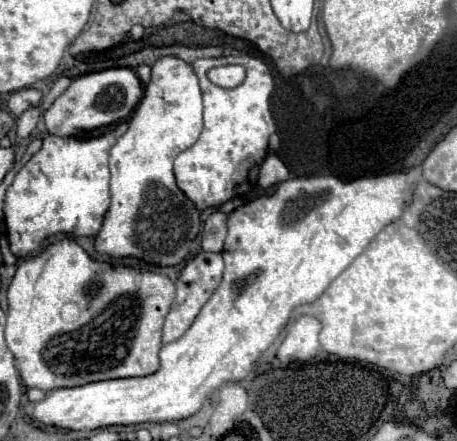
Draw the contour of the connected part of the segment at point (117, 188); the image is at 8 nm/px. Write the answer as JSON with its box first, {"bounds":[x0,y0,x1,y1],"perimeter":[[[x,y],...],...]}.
{"bounds":[95,58,203,266],"perimeter":[[[161,58],[155,62],[153,66],[153,72],[151,72],[151,82],[147,84],[145,88],[145,96],[141,98],[137,110],[133,112],[133,116],[130,116],[127,120],[121,122],[127,122],[127,130],[121,134],[121,136],[115,136],[115,146],[111,150],[111,156],[109,156],[109,168],[111,168],[111,206],[109,210],[105,212],[105,218],[103,218],[103,226],[99,230],[99,234],[95,236],[95,250],[97,254],[107,254],[111,258],[139,258],[147,264],[155,264],[155,266],[177,266],[181,264],[187,254],[189,254],[189,246],[193,242],[193,238],[201,232],[203,228],[203,222],[201,222],[201,212],[197,210],[197,206],[187,198],[183,196],[183,192],[179,190],[179,186],[175,184],[175,176],[173,176],[173,160],[179,152],[183,152],[185,148],[193,146],[197,136],[201,134],[201,128],[203,128],[203,118],[201,118],[201,90],[199,90],[199,82],[197,82],[197,76],[193,72],[193,68],[179,60],[179,58]]]}

